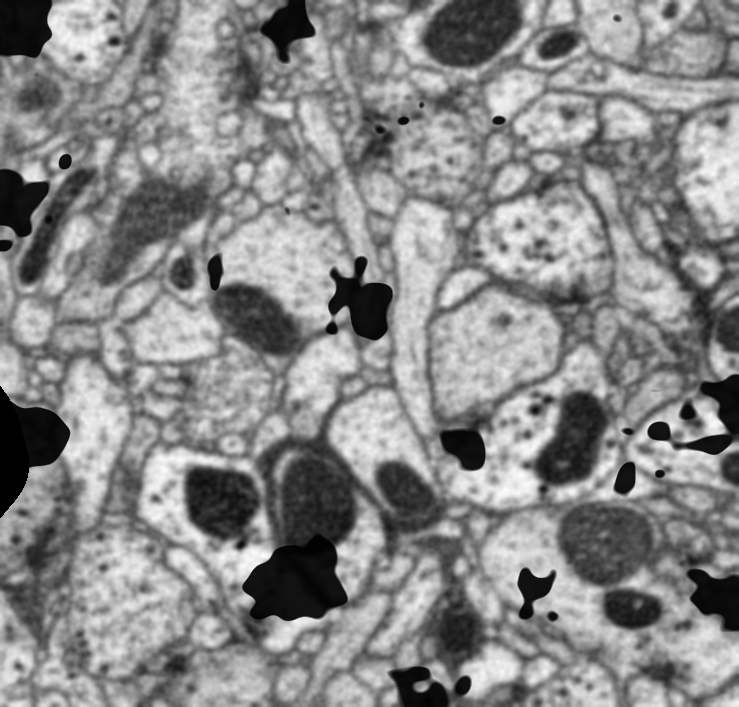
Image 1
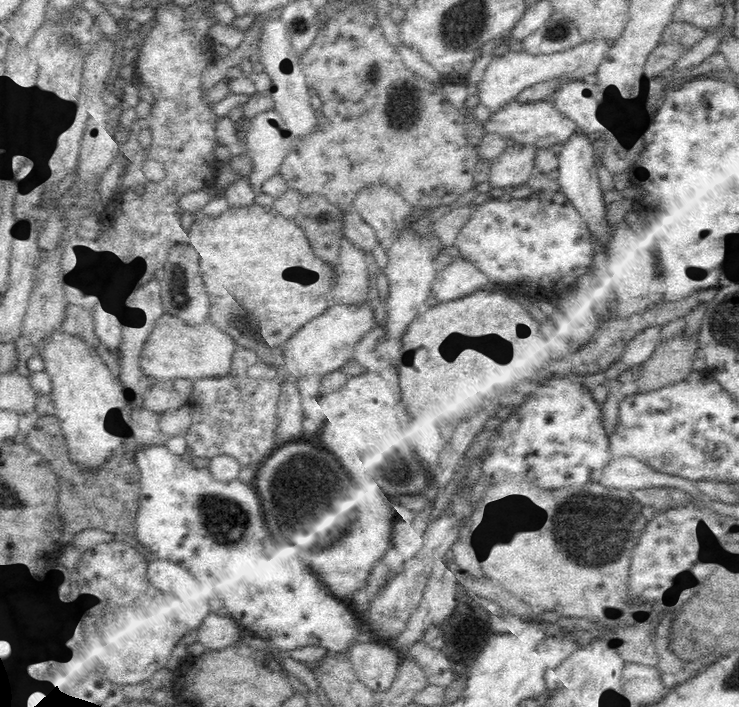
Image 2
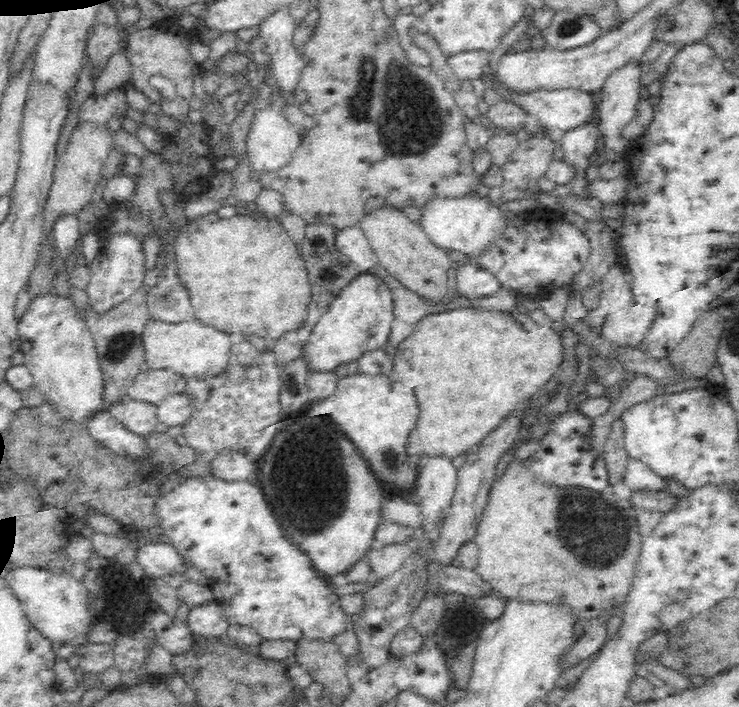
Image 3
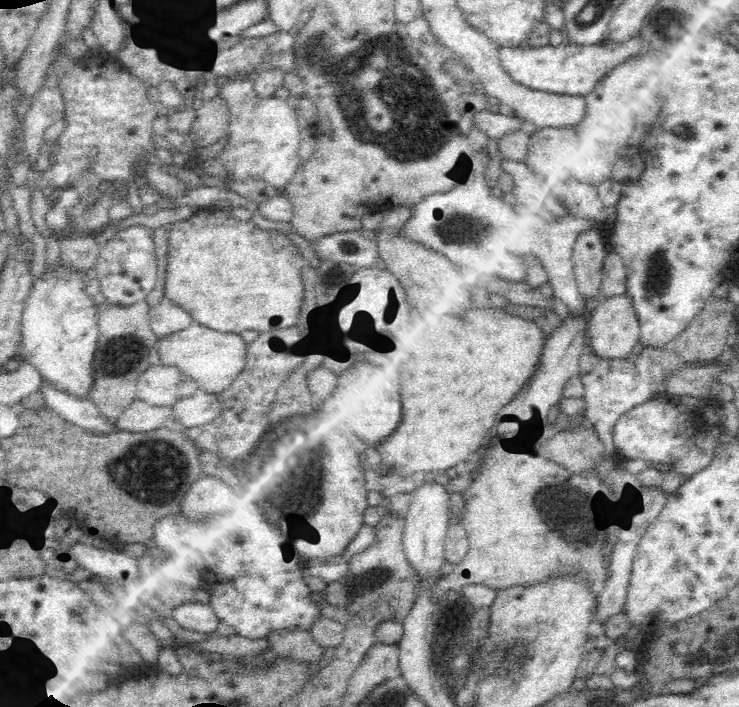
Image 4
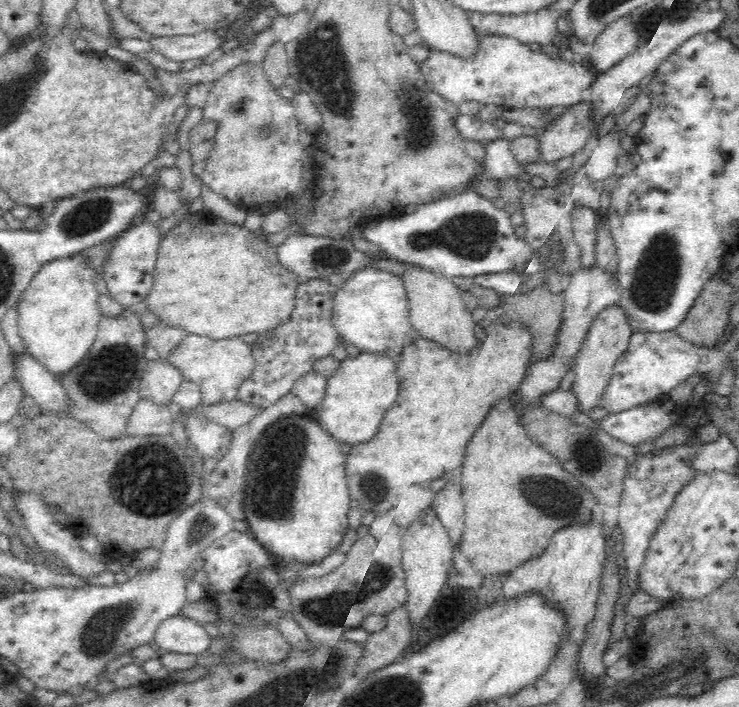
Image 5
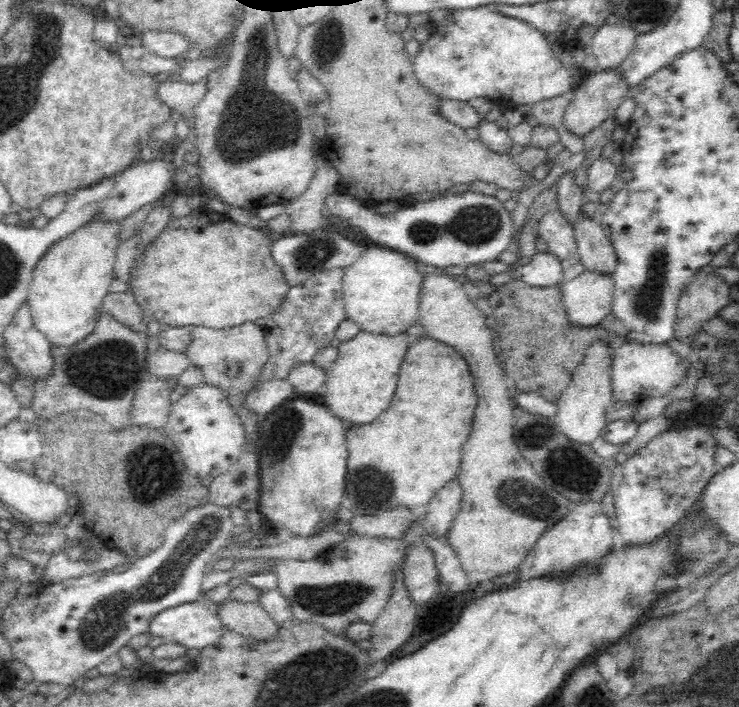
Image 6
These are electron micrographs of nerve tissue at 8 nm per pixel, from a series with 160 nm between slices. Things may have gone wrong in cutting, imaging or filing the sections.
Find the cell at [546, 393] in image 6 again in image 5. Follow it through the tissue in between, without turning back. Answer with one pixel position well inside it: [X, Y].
[542, 310]

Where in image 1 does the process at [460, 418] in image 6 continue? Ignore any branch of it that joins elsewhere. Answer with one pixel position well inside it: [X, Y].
[493, 341]

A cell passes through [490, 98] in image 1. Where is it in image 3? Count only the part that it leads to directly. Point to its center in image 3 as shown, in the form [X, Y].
[585, 68]

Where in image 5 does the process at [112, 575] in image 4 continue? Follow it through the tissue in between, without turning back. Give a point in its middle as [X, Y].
[40, 521]

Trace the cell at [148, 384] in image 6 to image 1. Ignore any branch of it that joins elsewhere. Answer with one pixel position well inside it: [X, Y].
[146, 433]

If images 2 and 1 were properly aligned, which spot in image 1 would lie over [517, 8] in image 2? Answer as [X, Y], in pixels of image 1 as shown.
[530, 11]

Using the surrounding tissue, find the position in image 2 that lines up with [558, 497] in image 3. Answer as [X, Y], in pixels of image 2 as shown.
[546, 489]

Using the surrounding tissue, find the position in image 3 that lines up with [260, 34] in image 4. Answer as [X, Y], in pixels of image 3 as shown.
[254, 33]

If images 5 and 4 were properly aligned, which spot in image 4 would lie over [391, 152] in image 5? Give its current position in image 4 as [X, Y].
[392, 146]

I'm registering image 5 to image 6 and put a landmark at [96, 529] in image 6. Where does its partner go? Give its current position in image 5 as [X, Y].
[90, 540]

